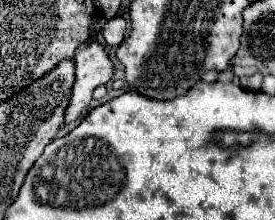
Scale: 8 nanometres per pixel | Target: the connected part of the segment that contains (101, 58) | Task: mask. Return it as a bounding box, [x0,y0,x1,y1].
[65,41,113,123]

